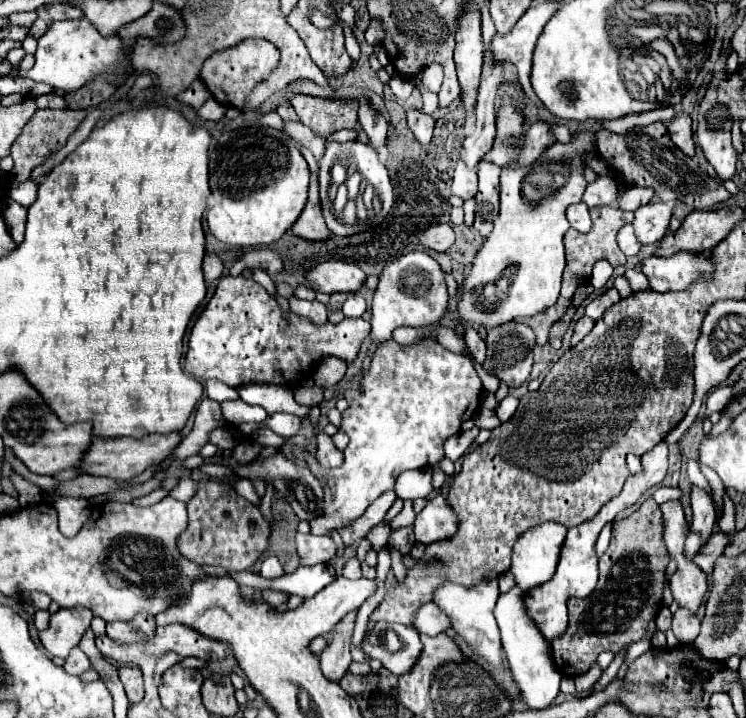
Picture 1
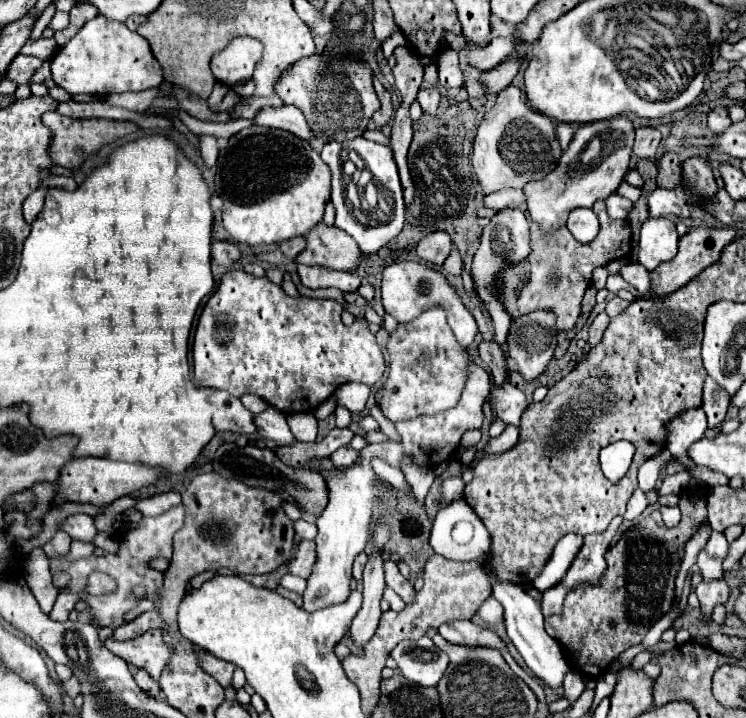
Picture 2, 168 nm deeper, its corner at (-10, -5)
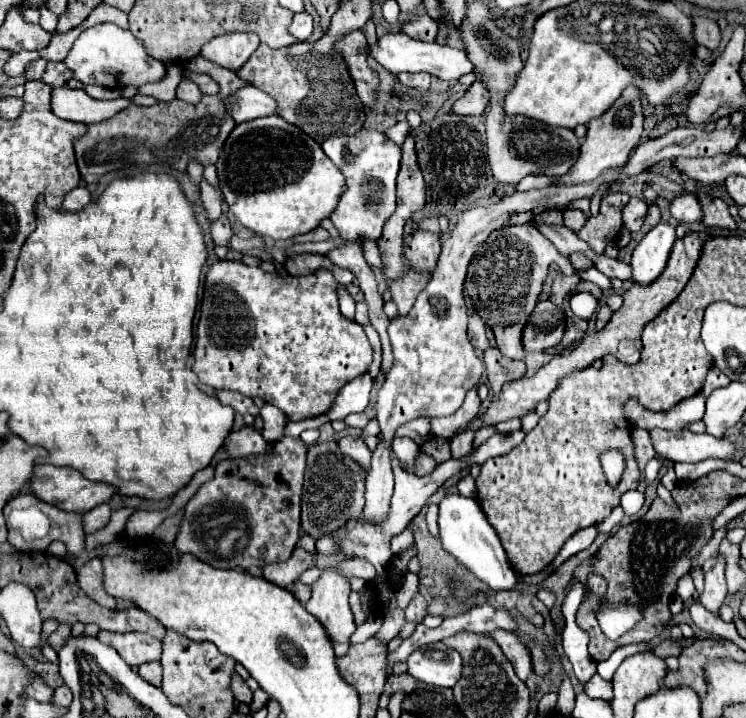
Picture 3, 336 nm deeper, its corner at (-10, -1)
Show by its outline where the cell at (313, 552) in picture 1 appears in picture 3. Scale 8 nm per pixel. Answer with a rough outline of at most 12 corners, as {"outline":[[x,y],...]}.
{"outline":[[296,546],[286,562],[262,566],[266,580],[288,588],[312,556]]}

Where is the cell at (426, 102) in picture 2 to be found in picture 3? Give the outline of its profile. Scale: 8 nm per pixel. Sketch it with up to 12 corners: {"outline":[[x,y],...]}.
{"outline":[[428,72],[398,74],[402,86],[428,90]]}

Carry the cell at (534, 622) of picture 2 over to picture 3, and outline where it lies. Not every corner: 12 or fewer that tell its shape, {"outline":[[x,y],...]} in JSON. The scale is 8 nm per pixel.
{"outline":[[462,494],[440,502],[440,542],[490,590],[516,574],[484,518]]}

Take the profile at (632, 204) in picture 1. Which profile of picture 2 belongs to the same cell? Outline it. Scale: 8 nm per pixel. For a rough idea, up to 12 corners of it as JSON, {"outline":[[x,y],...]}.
{"outline":[[656,188],[648,196],[650,216],[688,218],[684,192]]}

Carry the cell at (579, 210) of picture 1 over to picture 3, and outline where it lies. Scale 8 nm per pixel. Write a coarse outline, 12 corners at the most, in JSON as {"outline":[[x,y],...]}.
{"outline":[[566,210],[564,224],[572,230],[584,226],[580,210]]}

